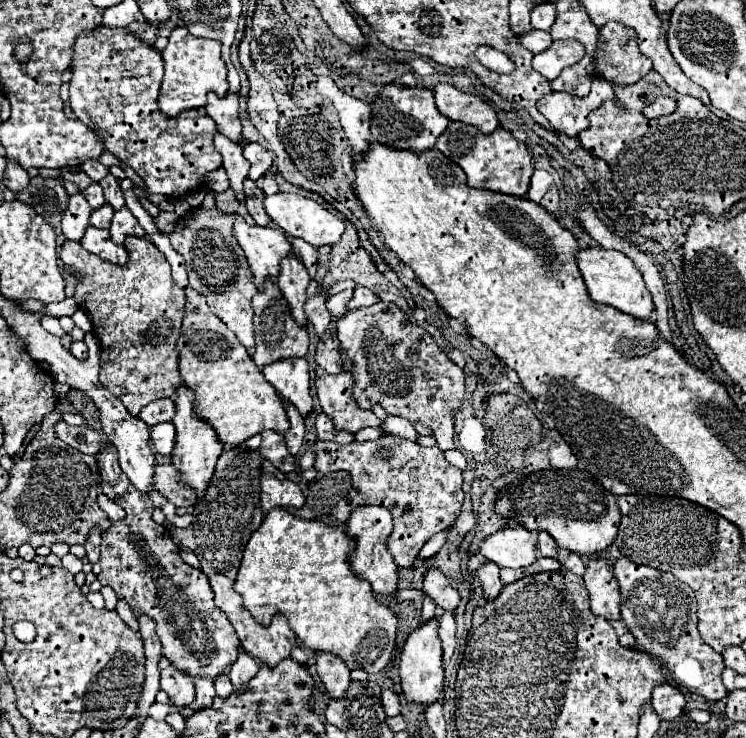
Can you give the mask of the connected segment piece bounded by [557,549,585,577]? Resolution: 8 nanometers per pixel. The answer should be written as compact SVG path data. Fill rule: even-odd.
M559 549L557 559L559 559L559 563L561 563L565 569L569 569L571 573L575 573L575 575L579 575L579 577L583 575L585 563L583 563L583 559L581 559L579 555L575 555L575 553L567 551L567 549Z

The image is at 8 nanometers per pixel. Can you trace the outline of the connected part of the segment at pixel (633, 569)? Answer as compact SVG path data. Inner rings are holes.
M619 557L613 563L613 575L621 593L621 621L633 633L637 645L655 657L659 655L679 685L709 701L723 699L727 695L721 683L721 671L725 667L723 657L699 637L693 589L675 579L671 573L637 565L627 557Z

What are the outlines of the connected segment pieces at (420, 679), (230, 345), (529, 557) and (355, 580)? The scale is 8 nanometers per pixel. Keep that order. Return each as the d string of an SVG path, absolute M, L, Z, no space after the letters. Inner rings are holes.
M429 619L421 627L409 633L403 649L401 649L401 663L399 663L399 677L403 685L403 693L407 701L415 703L433 703L441 697L443 691L443 651L439 639L439 619Z
M123 179L121 189L125 195L125 203L129 205L131 213L137 217L143 229L149 231L149 239L155 243L155 247L167 257L173 269L173 281L185 289L187 295L187 313L183 317L183 329L181 337L177 341L179 349L179 371L183 377L183 383L191 387L197 395L195 399L195 411L201 419L207 419L213 423L221 443L227 445L241 445L251 435L257 435L265 429L285 433L289 429L289 417L283 409L281 397L277 395L275 387L265 381L261 369L253 363L253 359L247 355L245 347L231 335L227 325L211 313L207 301L203 295L199 295L195 289L191 289L187 281L187 269L185 259L171 247L169 237L163 235L153 217L141 207L137 195L133 193L133 181Z
M523 525L505 527L489 535L481 547L481 555L499 567L527 567L539 559L537 533L525 529Z
M275 507L265 515L261 527L251 535L245 547L235 581L235 591L243 595L245 609L249 609L259 623L267 625L271 621L271 615L279 611L289 619L289 627L309 649L329 651L341 657L349 669L357 669L357 661L357 665L367 673L377 673L391 659L399 619L391 607L383 605L375 597L371 585L351 571L349 555L353 553L353 549L355 539L351 539L341 527L327 525L317 519L299 519L285 509Z

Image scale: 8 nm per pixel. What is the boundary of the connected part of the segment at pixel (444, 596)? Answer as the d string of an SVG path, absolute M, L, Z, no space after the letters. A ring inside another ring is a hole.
M431 567L423 579L423 591L429 595L439 607L447 611L455 611L459 605L459 591L451 587L447 575L439 567Z

